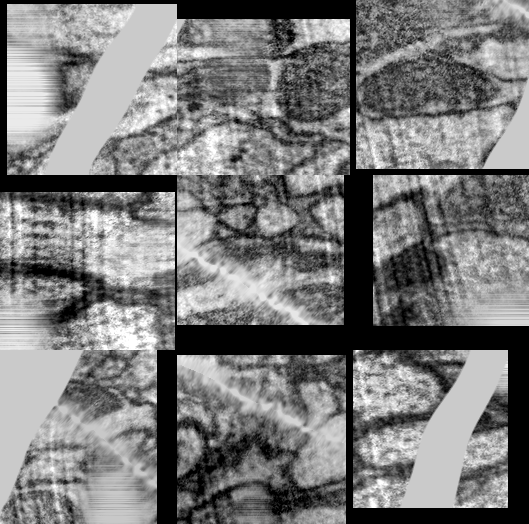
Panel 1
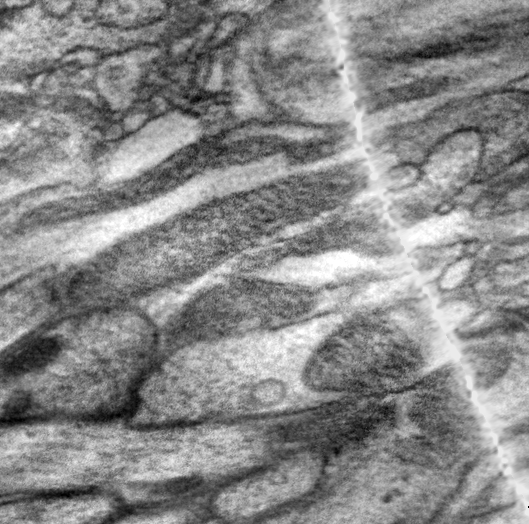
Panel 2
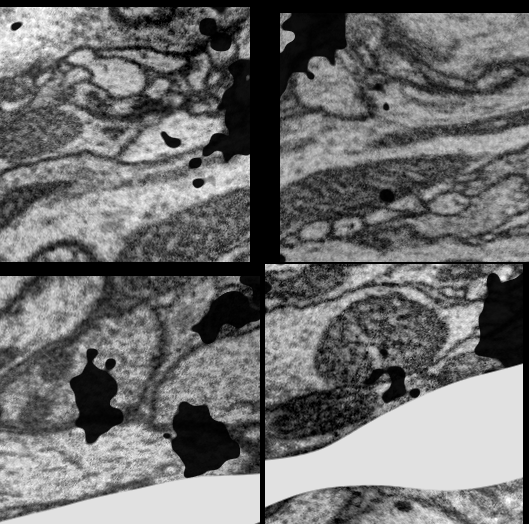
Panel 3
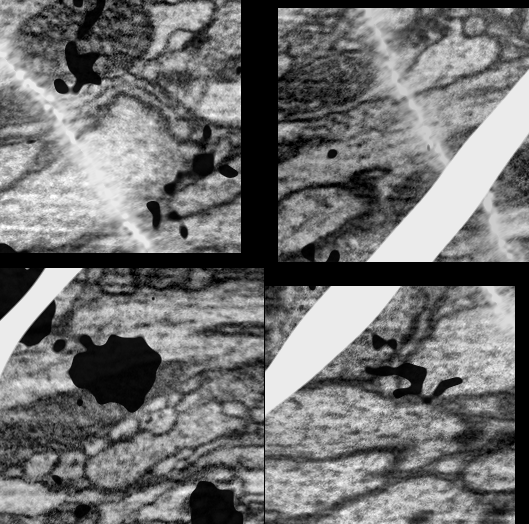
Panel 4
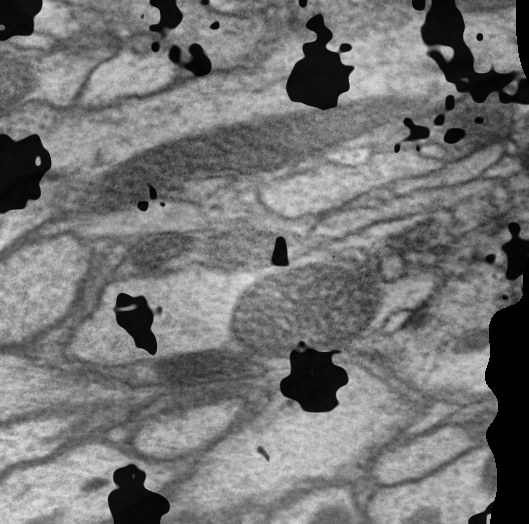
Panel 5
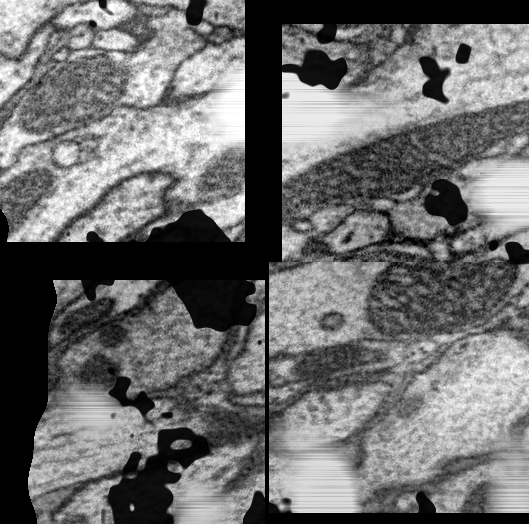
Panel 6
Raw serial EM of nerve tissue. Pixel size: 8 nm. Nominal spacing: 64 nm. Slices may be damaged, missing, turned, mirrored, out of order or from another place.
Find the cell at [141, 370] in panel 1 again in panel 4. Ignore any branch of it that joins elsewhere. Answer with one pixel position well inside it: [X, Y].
[121, 462]

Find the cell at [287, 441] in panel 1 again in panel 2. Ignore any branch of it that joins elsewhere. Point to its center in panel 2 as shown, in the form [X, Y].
[95, 139]

